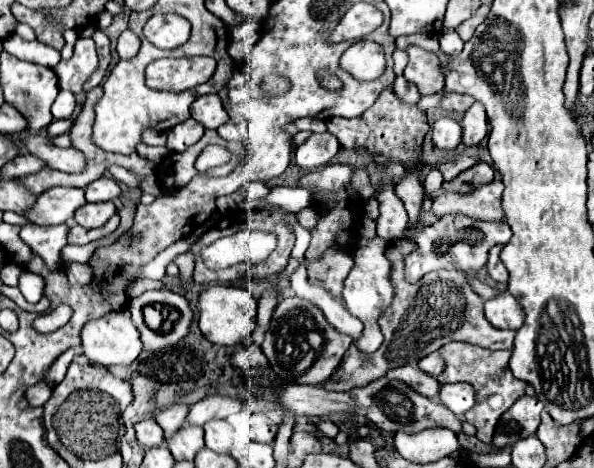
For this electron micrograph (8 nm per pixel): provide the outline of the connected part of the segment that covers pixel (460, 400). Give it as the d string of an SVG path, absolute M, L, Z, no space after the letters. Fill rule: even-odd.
M468 383L442 385L440 401L456 415L464 415L476 403L476 391Z

